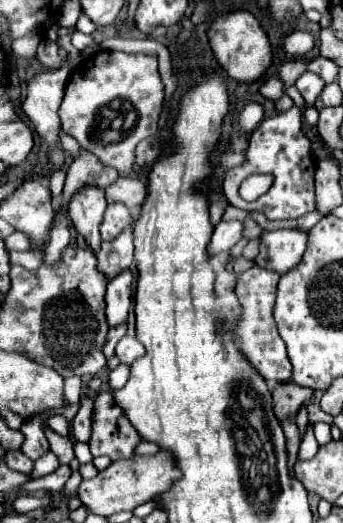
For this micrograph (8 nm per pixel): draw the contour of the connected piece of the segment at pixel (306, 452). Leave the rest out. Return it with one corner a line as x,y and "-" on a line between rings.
312,426
308,428
302,444
300,444
300,450
298,450
298,462
304,462
304,460
312,460
314,454
318,452
318,442
314,438
314,432
312,432

